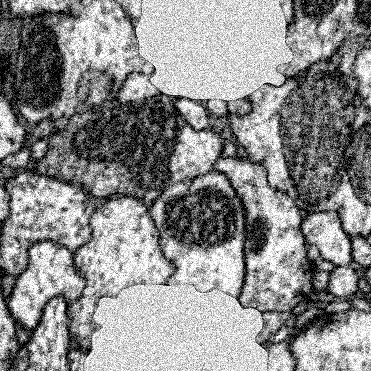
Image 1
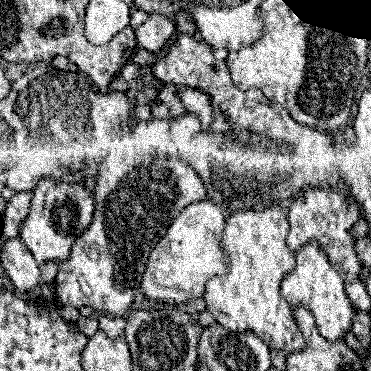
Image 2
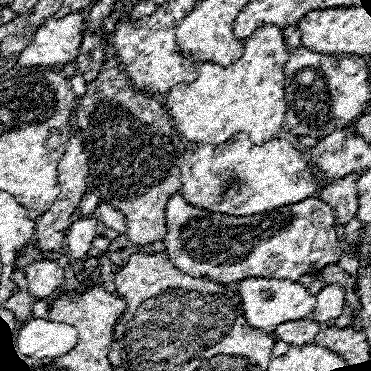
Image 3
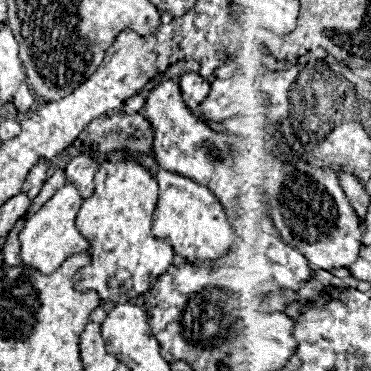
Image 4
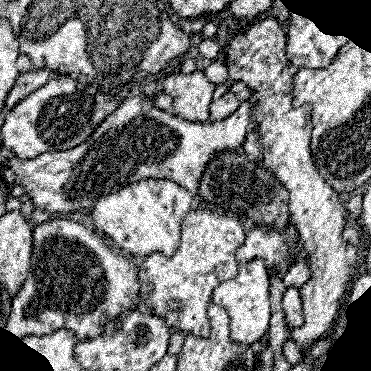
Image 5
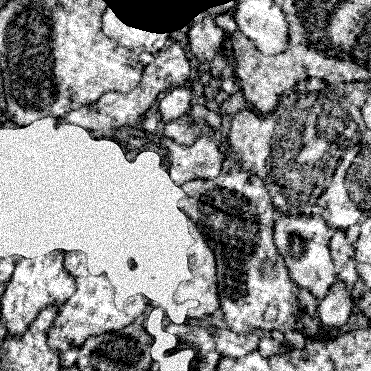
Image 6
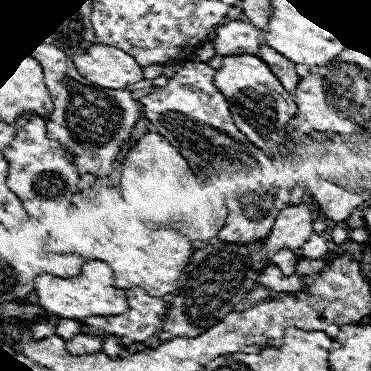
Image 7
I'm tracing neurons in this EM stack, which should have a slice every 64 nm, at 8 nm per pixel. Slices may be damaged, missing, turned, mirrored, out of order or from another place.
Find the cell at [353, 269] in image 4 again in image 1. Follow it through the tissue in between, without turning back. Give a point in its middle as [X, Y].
[342, 284]

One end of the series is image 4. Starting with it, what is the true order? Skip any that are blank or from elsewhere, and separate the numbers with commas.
4, 5, 7, 2, 6, 3, 1

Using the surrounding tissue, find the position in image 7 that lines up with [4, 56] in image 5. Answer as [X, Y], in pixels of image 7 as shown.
[316, 53]

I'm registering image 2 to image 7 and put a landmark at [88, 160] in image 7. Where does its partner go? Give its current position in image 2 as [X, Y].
[199, 327]

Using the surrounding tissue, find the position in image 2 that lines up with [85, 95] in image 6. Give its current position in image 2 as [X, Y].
[277, 100]

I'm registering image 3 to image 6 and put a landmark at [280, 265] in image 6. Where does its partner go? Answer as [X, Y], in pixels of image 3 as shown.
[275, 272]

